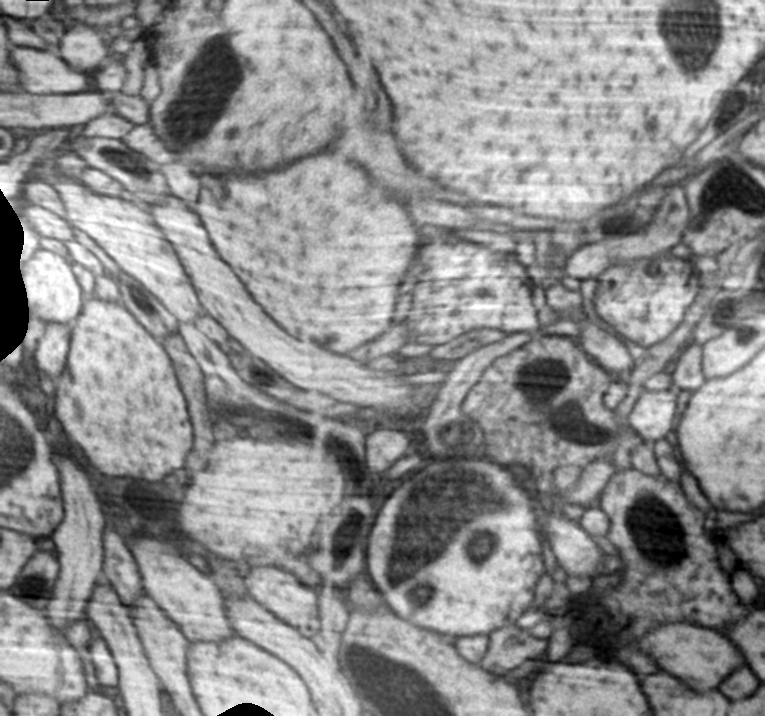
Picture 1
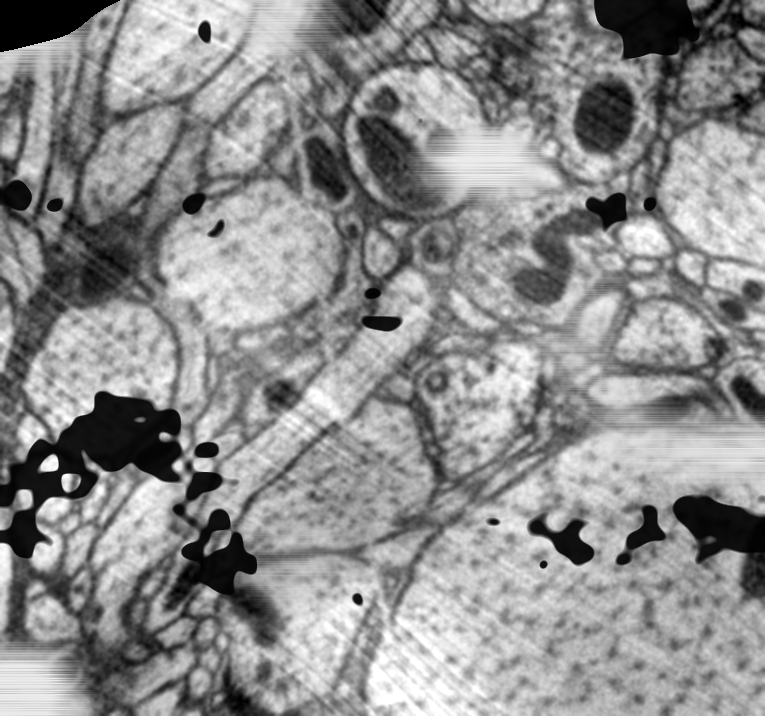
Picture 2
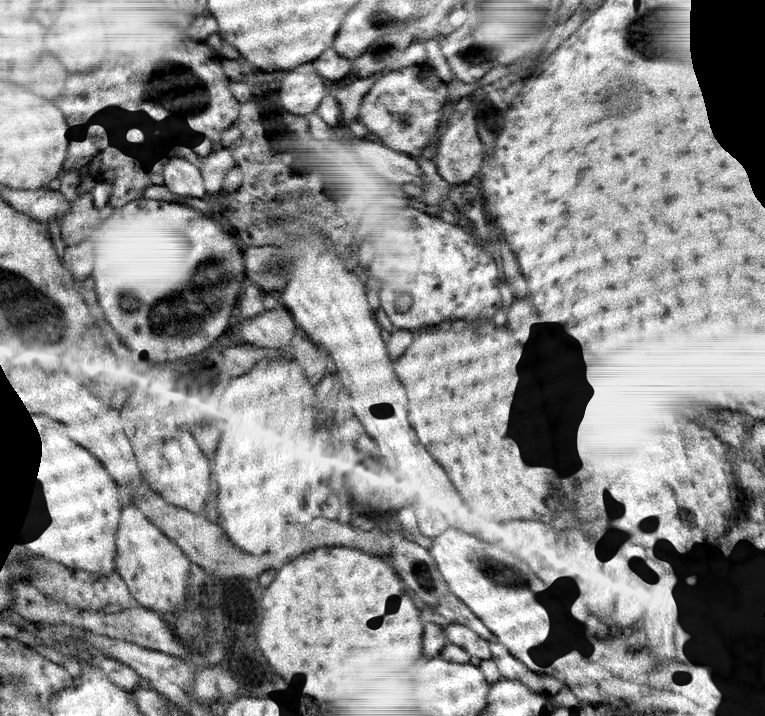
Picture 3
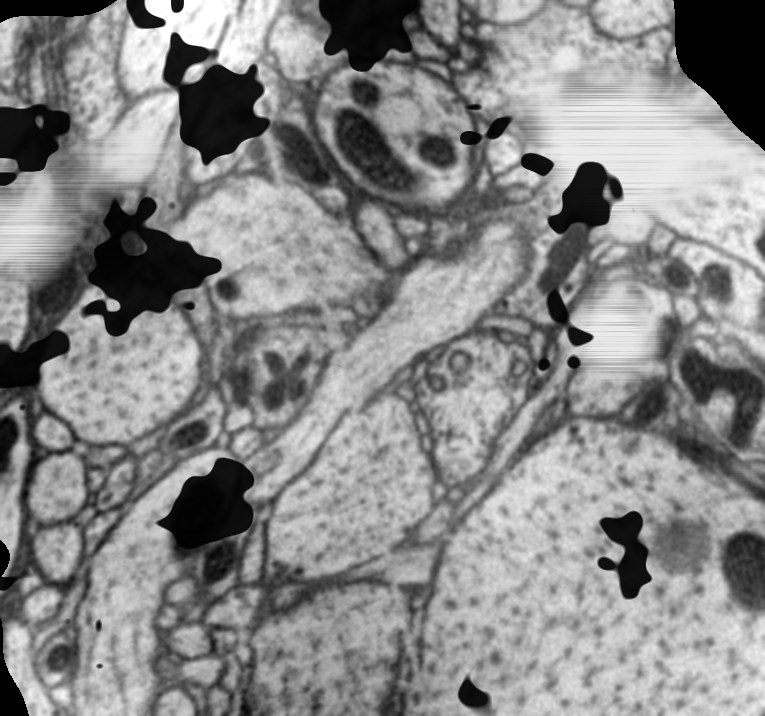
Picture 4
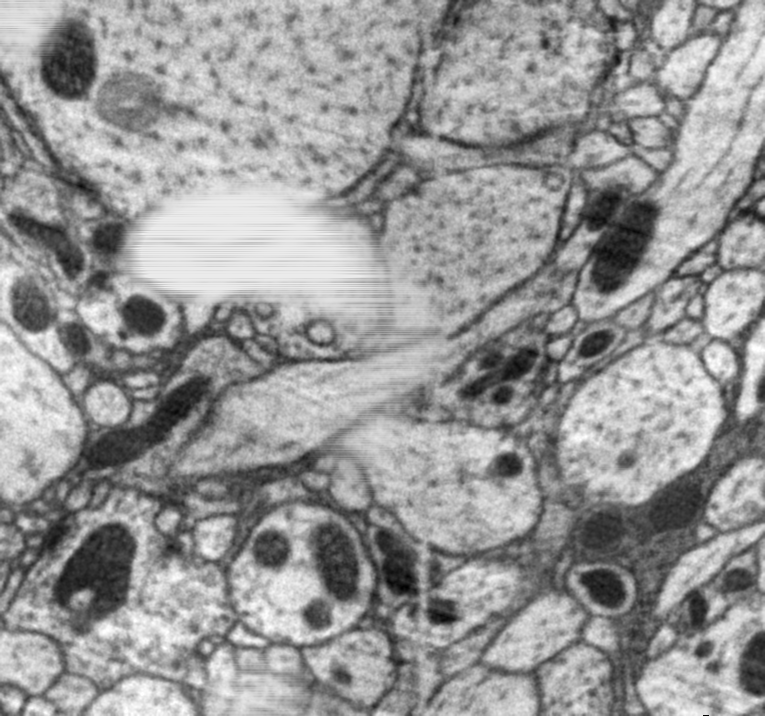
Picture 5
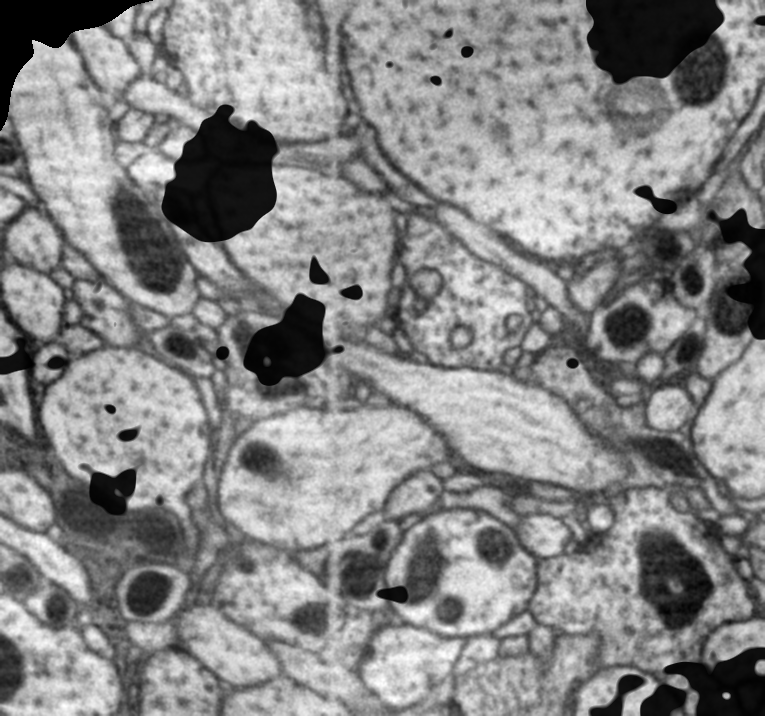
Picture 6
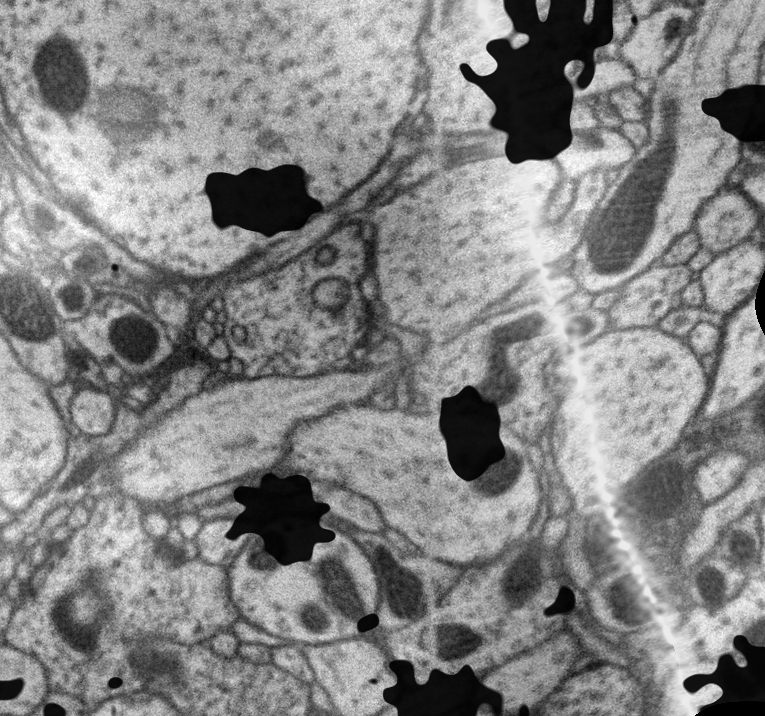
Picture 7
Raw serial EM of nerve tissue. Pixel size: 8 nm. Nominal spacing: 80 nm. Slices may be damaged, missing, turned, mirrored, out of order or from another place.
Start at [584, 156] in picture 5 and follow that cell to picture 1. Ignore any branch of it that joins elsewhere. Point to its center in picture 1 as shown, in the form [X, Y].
[138, 140]

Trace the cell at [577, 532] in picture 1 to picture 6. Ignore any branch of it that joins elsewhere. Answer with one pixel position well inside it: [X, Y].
[542, 535]

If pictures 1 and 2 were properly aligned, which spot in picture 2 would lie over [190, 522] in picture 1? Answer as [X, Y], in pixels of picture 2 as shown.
[147, 246]

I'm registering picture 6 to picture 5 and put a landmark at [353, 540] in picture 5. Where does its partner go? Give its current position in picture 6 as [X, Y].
[408, 539]

